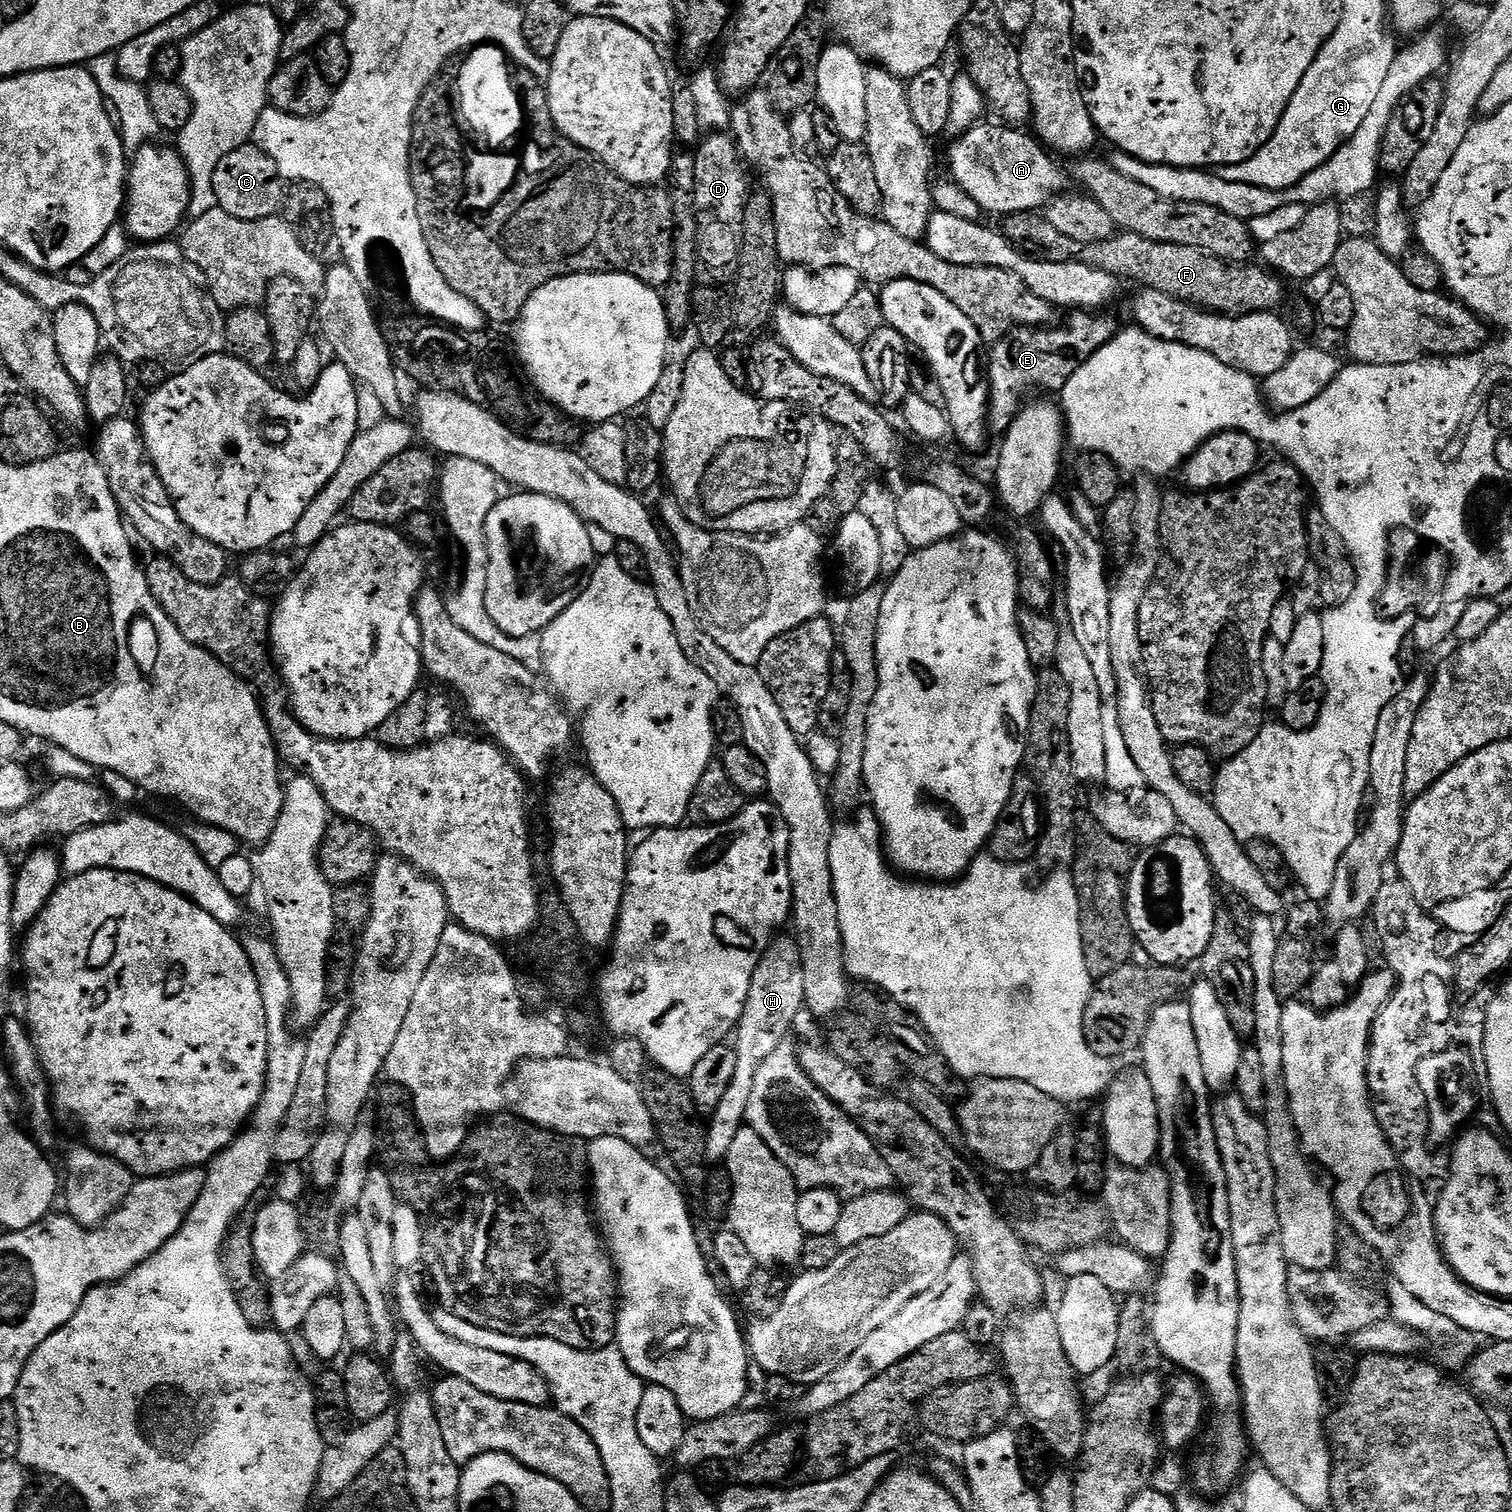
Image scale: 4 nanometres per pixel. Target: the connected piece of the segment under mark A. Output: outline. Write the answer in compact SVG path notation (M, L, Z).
M981 122L976 127L965 132L963 136L953 139L952 149L948 152L948 168L952 171L951 179L958 185L958 187L966 194L970 194L970 198L974 198L974 202L978 202L978 206L985 213L988 212L1000 212L999 214L1007 214L1010 212L1035 212L1043 209L1047 205L1049 200L1053 200L1058 195L1061 195L1065 191L1064 188L1064 176L1066 180L1066 172L1059 168L1054 161L1051 160L1053 157L1050 155L1049 149L1045 148L1040 143L1039 139L1035 135L1029 134L1027 136L1024 130L1021 130L1016 126L1005 126L1003 123L995 122L996 124L988 124L989 122Z

